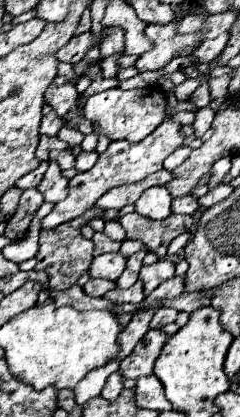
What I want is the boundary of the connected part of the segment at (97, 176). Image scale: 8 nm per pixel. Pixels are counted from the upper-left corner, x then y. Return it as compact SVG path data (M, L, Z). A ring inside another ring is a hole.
M167 116L161 122L161 126L157 126L147 138L143 138L137 144L133 144L129 140L113 140L109 144L109 148L99 156L99 162L91 170L79 172L75 178L69 180L69 196L53 206L49 216L43 218L41 226L43 228L55 228L55 226L59 226L63 222L69 222L69 220L81 216L83 212L91 210L95 200L99 200L107 190L111 190L115 186L121 186L121 184L139 182L145 176L161 170L163 168L163 160L173 150L177 150L183 144L183 140L185 140L185 136L181 134L181 124L175 118L171 118L171 116Z

